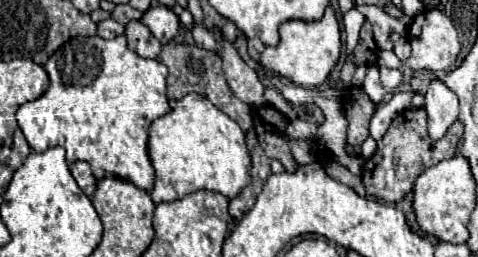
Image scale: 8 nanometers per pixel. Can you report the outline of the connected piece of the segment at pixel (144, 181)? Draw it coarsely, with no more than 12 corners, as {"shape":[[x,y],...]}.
{"shape":[[72,38],[16,112],[36,152],[152,190],[168,68]]}

